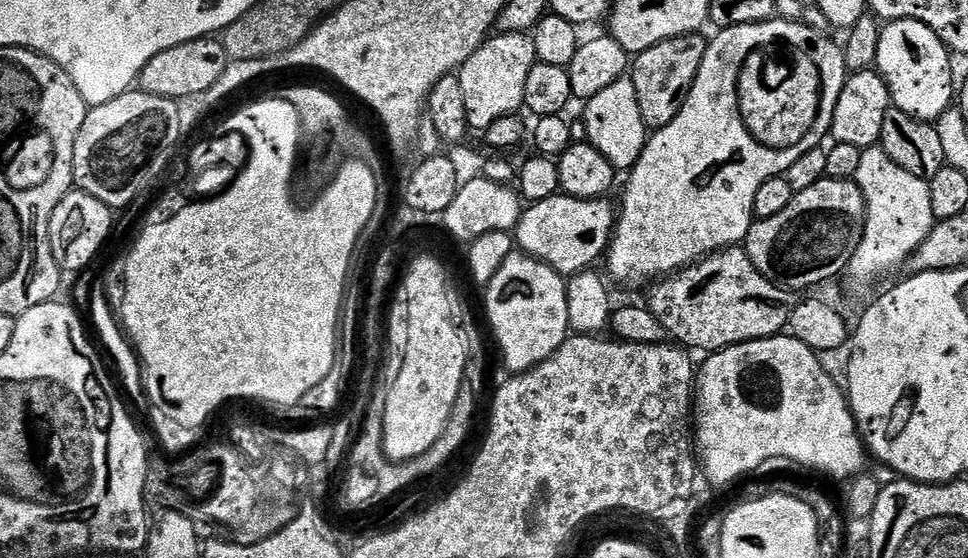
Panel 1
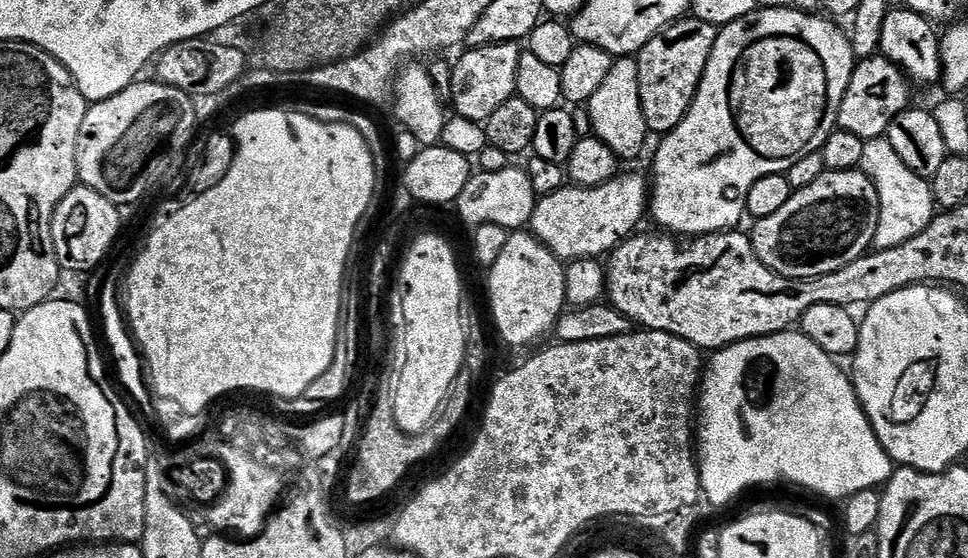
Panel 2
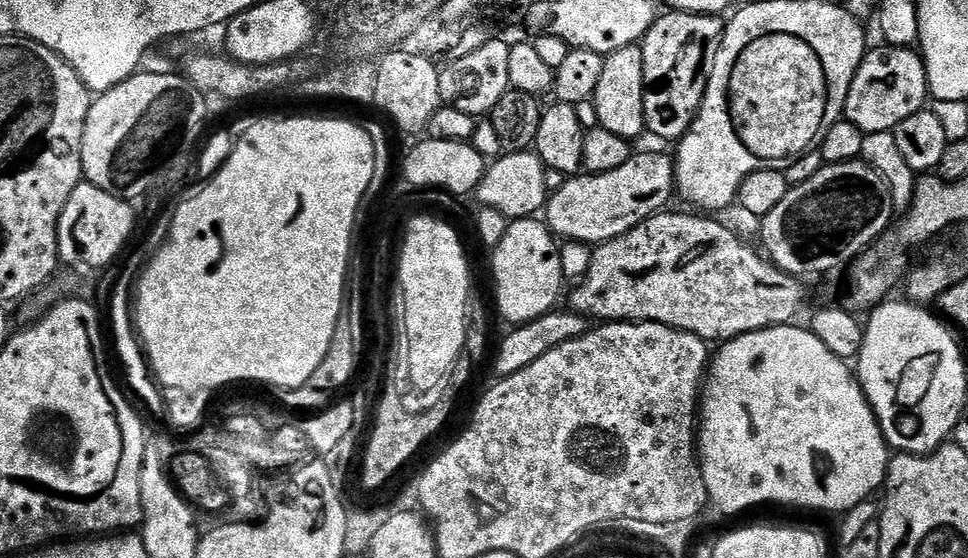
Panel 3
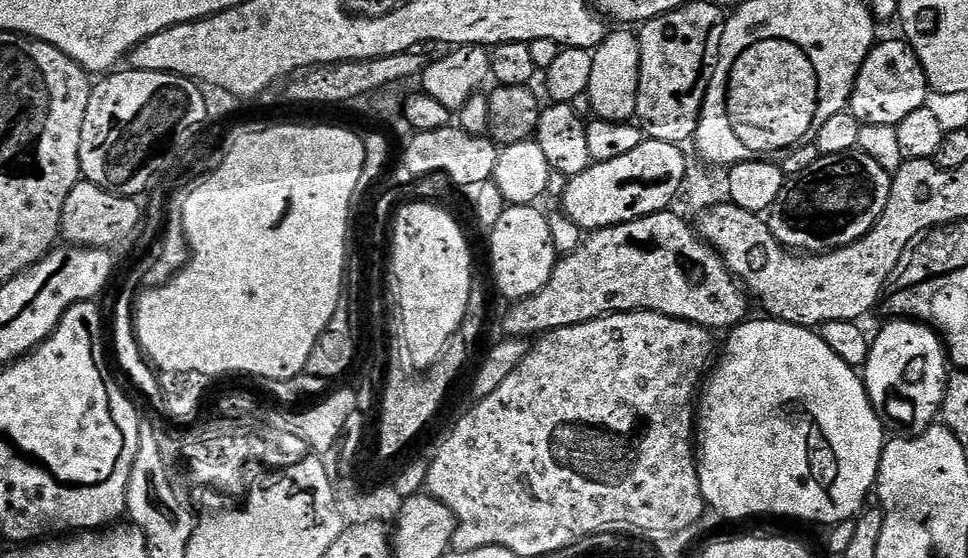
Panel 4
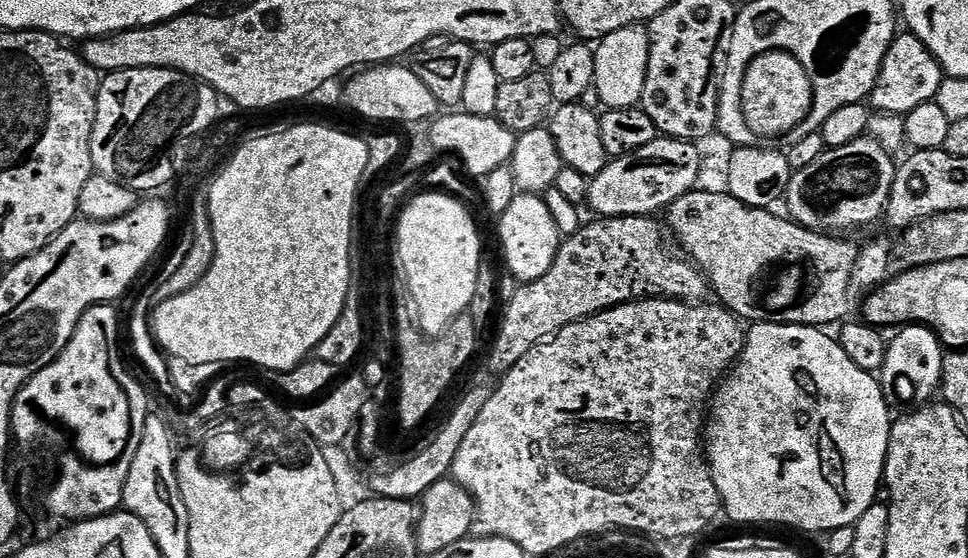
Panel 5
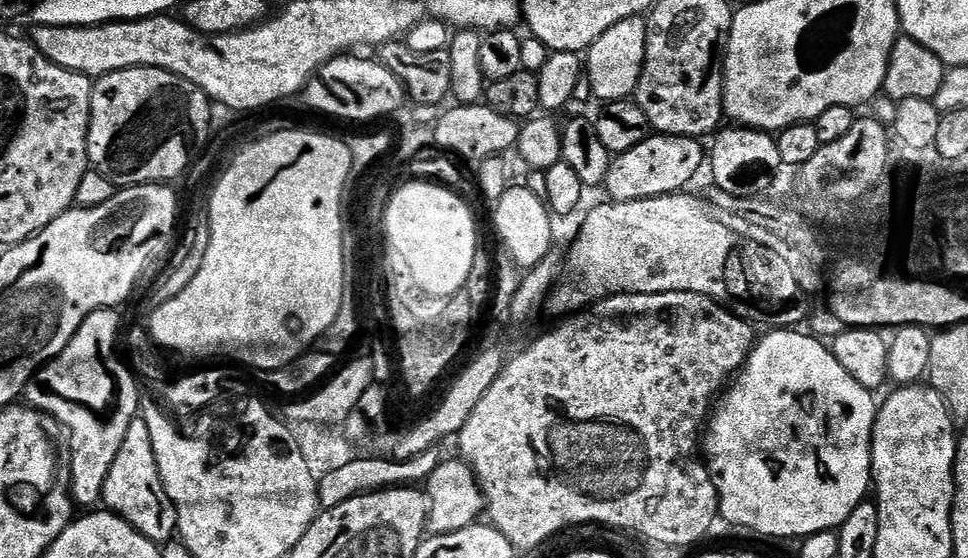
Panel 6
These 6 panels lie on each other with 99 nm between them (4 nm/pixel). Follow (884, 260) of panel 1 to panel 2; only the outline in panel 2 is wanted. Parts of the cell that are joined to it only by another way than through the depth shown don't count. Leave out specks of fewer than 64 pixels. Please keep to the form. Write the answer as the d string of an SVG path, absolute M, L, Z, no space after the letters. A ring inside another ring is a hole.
M886 137L865 141L859 171L874 182L879 194L879 224L875 230L875 249L890 249L916 237L936 214L931 185L908 166L905 158Z

